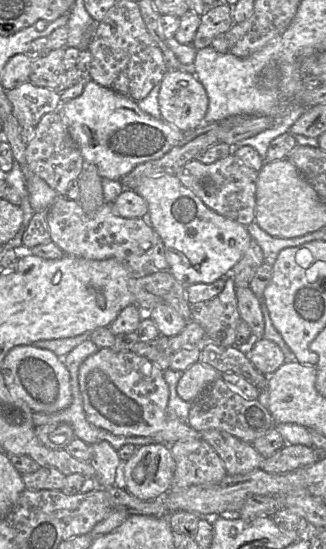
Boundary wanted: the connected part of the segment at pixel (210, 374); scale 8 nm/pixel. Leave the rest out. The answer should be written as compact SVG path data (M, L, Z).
M200 361L183 372L178 382L177 393L184 400L192 403L200 392L210 383L222 377L222 373Z

